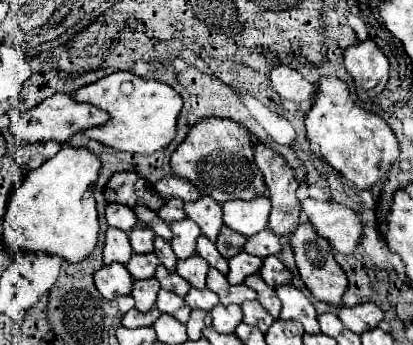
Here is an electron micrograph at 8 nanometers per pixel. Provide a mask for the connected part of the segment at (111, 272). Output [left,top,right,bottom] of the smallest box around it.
[94,263,132,299]

